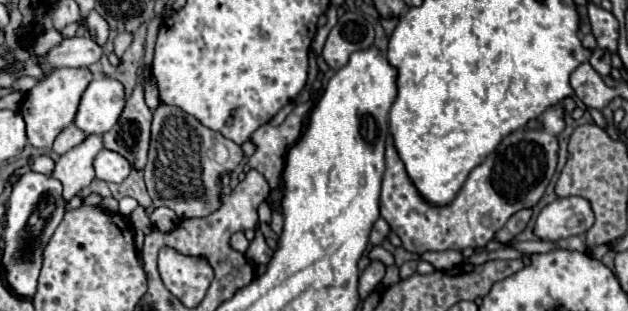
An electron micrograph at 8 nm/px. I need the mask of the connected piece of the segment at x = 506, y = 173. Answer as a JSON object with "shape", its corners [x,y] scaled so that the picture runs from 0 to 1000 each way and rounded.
{"shape":[[[822,418],[799,450],[774,521],[748,553],[736,611],[713,662],[694,669],[672,643],[656,598],[643,527],[624,476],[624,437],[619,431],[615,447],[615,553],[605,617],[605,695],[634,752],[640,797],[666,823],[691,804],[768,797],[787,772],[790,746],[815,688],[857,656],[882,566],[885,514],[889,450],[879,418]]]}

